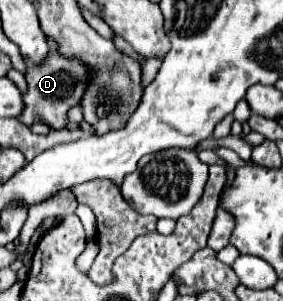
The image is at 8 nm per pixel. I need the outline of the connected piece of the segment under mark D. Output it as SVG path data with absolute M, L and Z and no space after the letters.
M47 37L47 45L49 45L49 55L45 57L45 61L41 63L33 63L31 59L23 57L27 73L27 91L23 93L23 103L25 109L19 115L19 121L27 127L31 127L33 123L45 123L49 129L63 129L67 127L69 119L67 119L67 111L75 105L81 105L81 99L85 95L87 83L91 79L91 71L85 63L81 63L79 59L69 59L63 57L59 53L59 45L55 39Z

